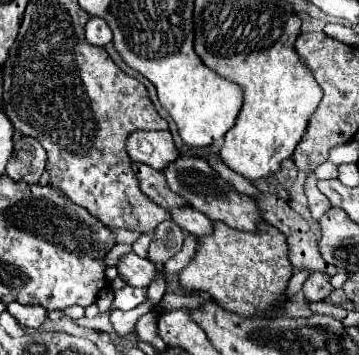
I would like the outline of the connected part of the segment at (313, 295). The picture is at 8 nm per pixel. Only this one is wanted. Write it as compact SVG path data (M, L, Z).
M312 272L308 276L308 280L304 282L304 296L310 300L310 302L320 302L320 300L326 300L328 294L332 292L334 288L330 286L330 278L324 274L324 272Z

